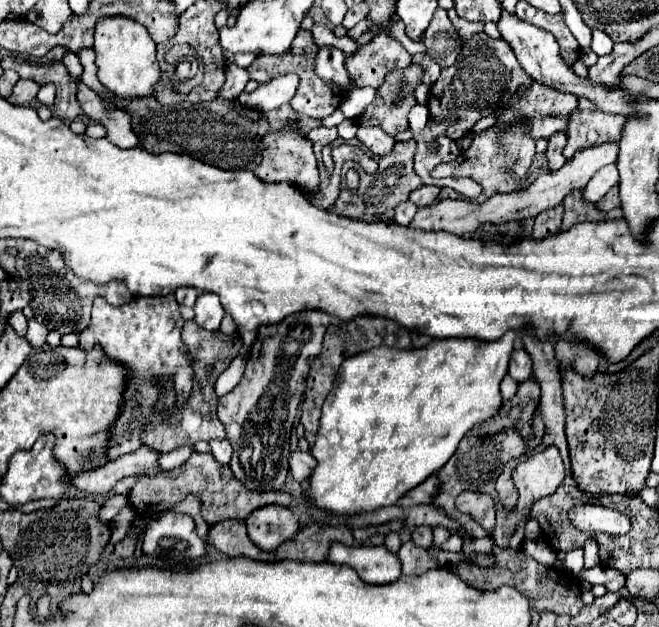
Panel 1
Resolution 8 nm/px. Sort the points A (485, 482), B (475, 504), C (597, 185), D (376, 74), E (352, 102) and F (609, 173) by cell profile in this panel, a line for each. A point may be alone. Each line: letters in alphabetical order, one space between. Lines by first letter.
A
B
C F
D
E

